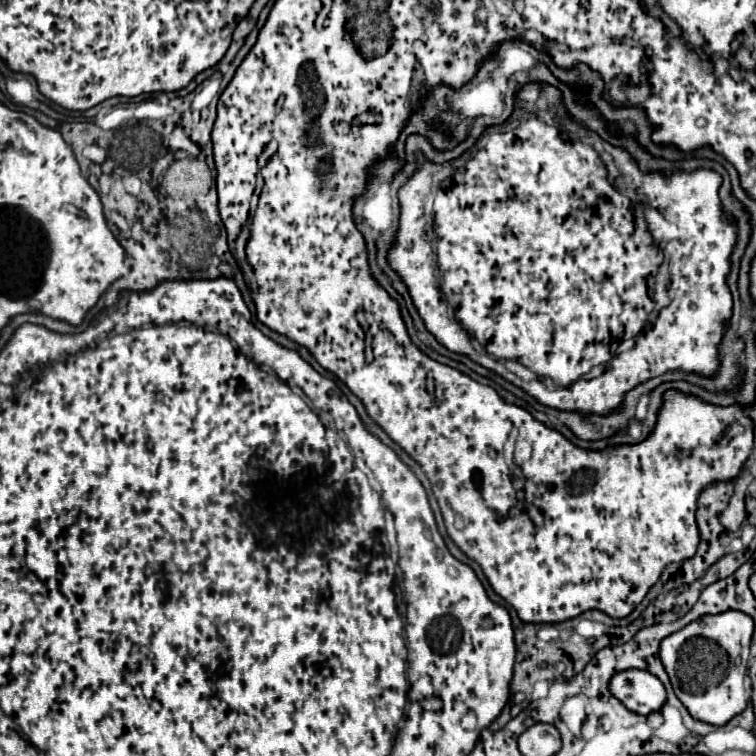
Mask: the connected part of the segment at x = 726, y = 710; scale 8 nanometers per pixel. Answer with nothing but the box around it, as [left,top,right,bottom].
[659,611,753,725]

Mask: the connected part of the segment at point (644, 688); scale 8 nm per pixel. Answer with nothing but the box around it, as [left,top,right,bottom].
[609,669,665,715]

